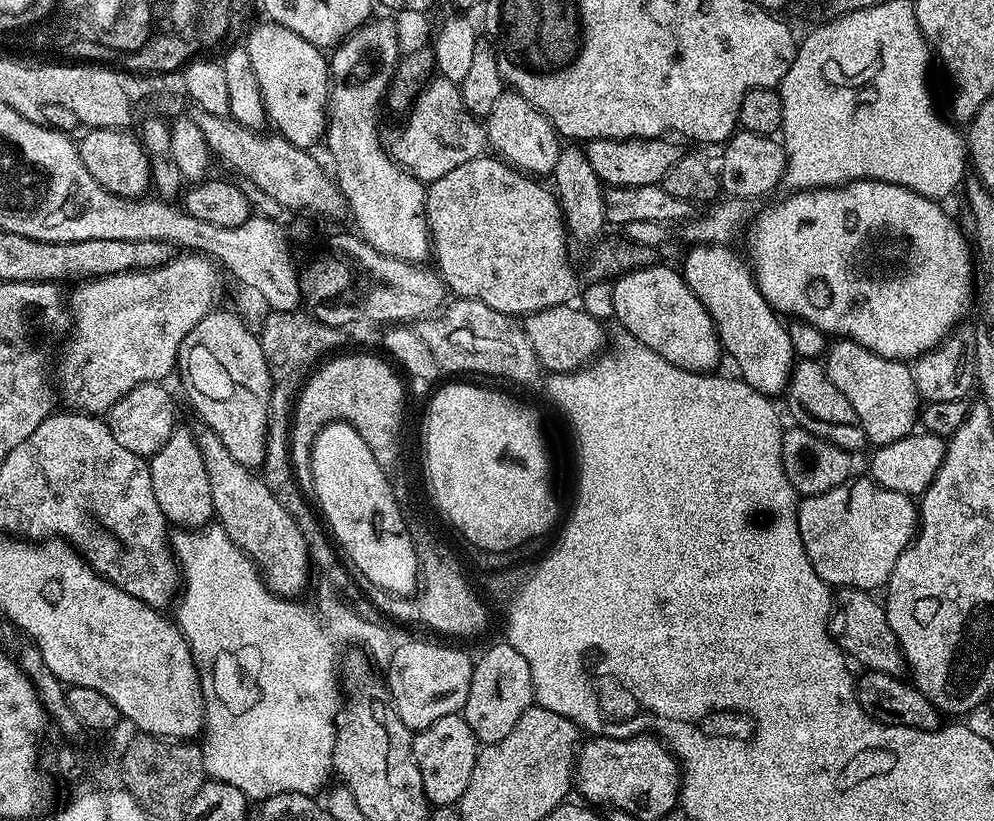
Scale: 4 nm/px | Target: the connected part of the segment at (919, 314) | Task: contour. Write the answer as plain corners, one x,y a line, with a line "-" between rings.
850,180
846,184
839,186
833,186
830,188
814,188
811,190
796,190
788,196
785,200
780,200
777,204
772,204
756,221
752,224
752,262
750,258
750,268
754,273
754,279
758,287
760,287
760,293
766,298
766,302
777,313
783,314
788,318
795,318
797,320
805,320
810,322
814,326
818,326
818,330
822,330
825,334
832,338
847,338
858,342
864,348
870,349
874,354
884,356
888,360
902,360
905,362
911,362
920,356
923,352
931,352
932,349
940,347
941,343
948,339
950,333
961,323
960,320
964,316
964,311
968,308
968,299
973,299
974,296
974,252
970,247
970,240
964,237
964,232
955,224
954,221
948,220
948,216
944,213
944,204
930,199
928,196
918,194
914,190
910,190
906,186
898,186
897,184
891,184
890,182
882,182
881,180

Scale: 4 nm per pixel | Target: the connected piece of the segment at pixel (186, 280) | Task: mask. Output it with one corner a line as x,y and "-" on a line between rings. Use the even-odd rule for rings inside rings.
180,254
168,264
162,265
161,268
149,268
146,272
119,272
113,276
92,278
87,282
81,283
79,286
73,287
76,288
72,292
72,304
70,300
70,320
72,316
73,340
65,346
64,361
61,364
59,361
58,364
58,372
60,368
58,392
62,397
63,403
65,400
68,403
65,405
69,409
79,410
85,414
106,414
131,388
136,388
139,384
163,381
165,379
163,376
168,376
171,372
173,375
174,369
178,364
180,347
186,338
186,334
190,334
190,330
194,330
194,326
198,326
198,322
202,322
202,318
206,318
206,314
213,311
215,304
212,303
215,302
216,295
220,292
220,276
216,273
215,267
217,268
217,265
203,254

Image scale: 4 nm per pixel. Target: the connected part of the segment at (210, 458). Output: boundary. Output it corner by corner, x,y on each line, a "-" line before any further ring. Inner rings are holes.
200,426
197,429
195,429
194,435
198,450
202,450
202,462
206,464
206,478
210,478
210,494
212,495
212,510
215,519
220,527
226,530
226,534
232,539
234,546
241,548
245,556
252,559
269,592
285,598
299,597
300,591
308,584
308,568
310,572
308,547
306,538
302,538
302,530
298,530
294,518
290,514
286,514
286,510
282,510
282,502
278,502
278,498
274,498
274,494
270,494
270,490
266,490
263,479
253,469
234,462
230,450
226,450
226,446
222,446
222,442
209,428

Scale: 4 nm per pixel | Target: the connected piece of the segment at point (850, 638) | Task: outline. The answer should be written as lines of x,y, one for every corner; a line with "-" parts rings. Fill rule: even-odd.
846,588
841,589
836,596
836,609
830,620
830,631
840,648
851,658
855,658
862,664
861,667
873,672
890,674
903,677
907,673
907,664
901,652
901,646
897,642
897,635
890,629
883,605
874,600
871,593
865,589

